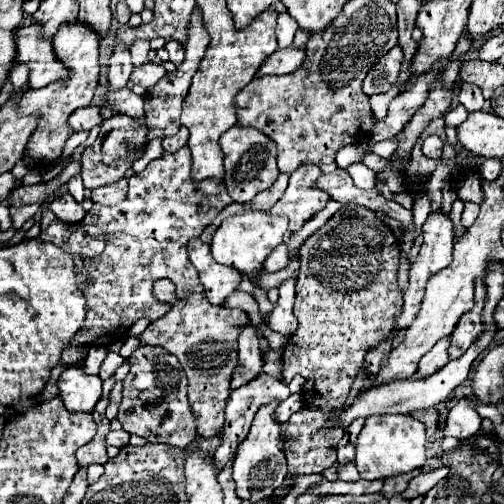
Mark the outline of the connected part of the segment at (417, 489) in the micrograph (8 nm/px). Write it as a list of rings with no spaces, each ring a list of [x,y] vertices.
[[[438,466],[438,468],[432,468],[432,470],[428,470],[428,472],[418,474],[414,480],[410,480],[410,484],[408,484],[408,488],[402,492],[402,496],[408,498],[408,500],[412,500],[412,498],[416,498],[416,496],[420,496],[420,494],[426,494],[432,486],[436,486],[436,482],[440,482],[442,478],[446,478],[448,472],[450,472],[448,466]]]

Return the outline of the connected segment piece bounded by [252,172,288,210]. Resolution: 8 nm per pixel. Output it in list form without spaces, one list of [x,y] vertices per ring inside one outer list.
[[[280,172],[276,182],[268,190],[262,190],[260,194],[256,194],[256,198],[252,200],[252,208],[256,208],[256,210],[270,210],[282,198],[286,186],[288,186],[288,174]]]

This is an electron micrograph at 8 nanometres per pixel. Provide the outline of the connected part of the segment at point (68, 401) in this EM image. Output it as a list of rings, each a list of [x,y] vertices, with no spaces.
[[[68,366],[58,380],[64,406],[74,412],[92,412],[102,394],[100,376],[86,374],[82,366]]]

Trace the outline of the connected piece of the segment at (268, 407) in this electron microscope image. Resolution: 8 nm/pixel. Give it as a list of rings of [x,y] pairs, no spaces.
[[[268,402],[264,406],[260,406],[260,410],[254,416],[252,428],[246,436],[246,440],[240,444],[240,450],[236,452],[234,458],[234,482],[236,482],[236,494],[242,500],[250,500],[250,502],[258,502],[262,498],[272,496],[272,492],[284,482],[286,474],[288,474],[288,466],[286,466],[286,458],[284,458],[284,450],[282,450],[282,428],[284,424],[274,420],[274,410],[280,402]]]

